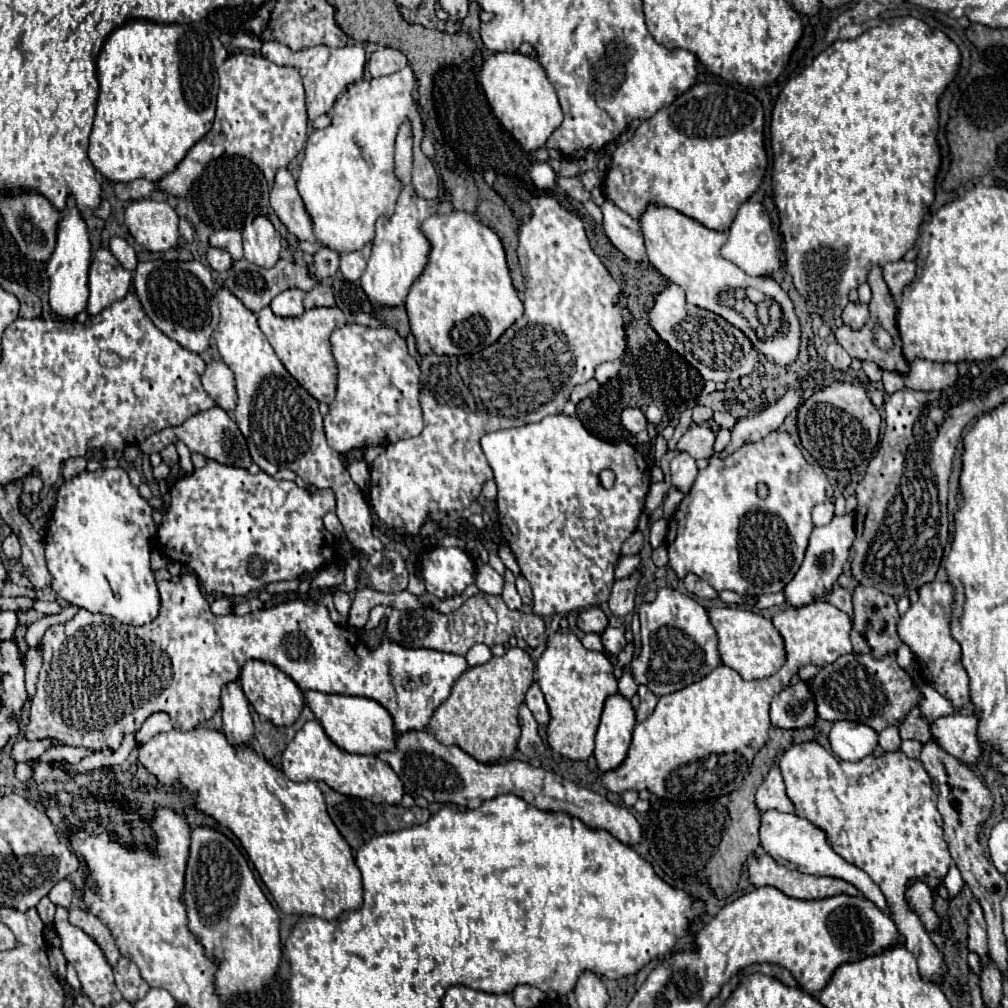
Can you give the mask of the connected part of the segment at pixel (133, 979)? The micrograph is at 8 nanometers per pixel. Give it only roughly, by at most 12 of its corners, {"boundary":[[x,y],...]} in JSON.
{"boundary":[[127,956],[119,958],[113,974],[127,1002],[149,992],[139,968]]}

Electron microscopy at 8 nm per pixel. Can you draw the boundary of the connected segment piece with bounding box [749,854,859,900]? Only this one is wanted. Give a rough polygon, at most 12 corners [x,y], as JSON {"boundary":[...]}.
{"boundary":[[763,854],[749,864],[755,886],[801,900],[859,894],[845,880],[811,876]]}

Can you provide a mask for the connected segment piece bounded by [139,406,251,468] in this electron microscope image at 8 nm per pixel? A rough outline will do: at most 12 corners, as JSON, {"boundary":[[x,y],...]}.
{"boundary":[[219,406],[155,432],[141,452],[179,440],[219,464],[249,468],[241,430]]}

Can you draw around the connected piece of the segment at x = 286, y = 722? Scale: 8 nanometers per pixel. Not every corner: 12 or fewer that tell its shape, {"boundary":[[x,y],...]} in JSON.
{"boundary":[[247,660],[239,682],[259,716],[291,726],[301,688],[269,662]]}

